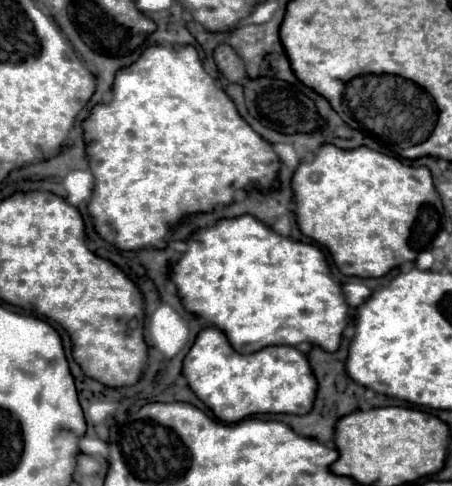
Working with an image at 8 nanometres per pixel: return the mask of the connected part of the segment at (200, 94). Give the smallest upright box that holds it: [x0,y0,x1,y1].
[82,44,280,250]

